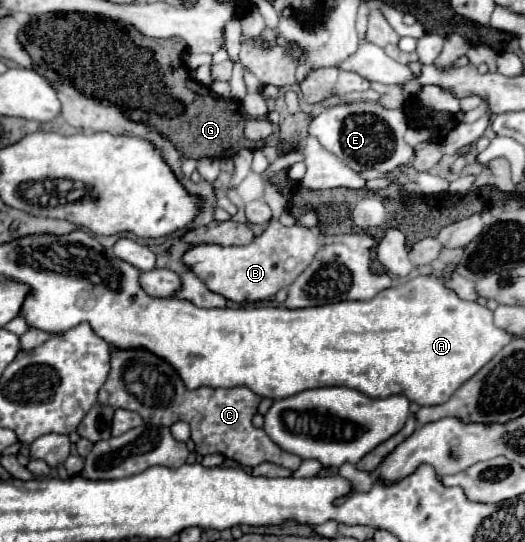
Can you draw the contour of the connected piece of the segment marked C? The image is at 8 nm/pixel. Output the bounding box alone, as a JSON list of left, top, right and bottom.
[99,348,301,470]

